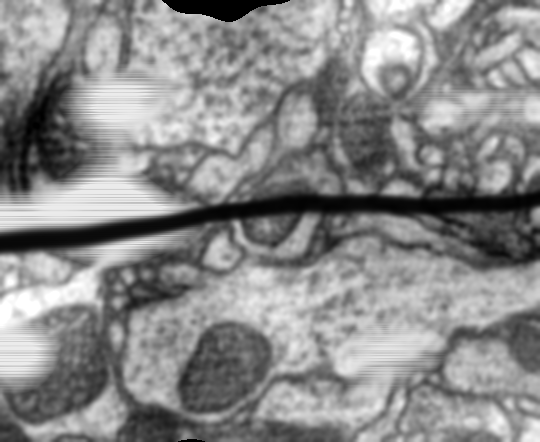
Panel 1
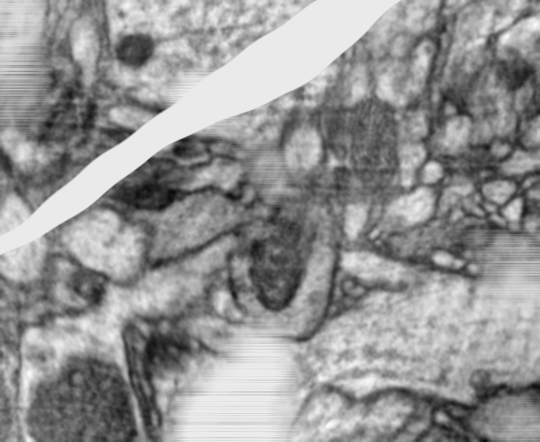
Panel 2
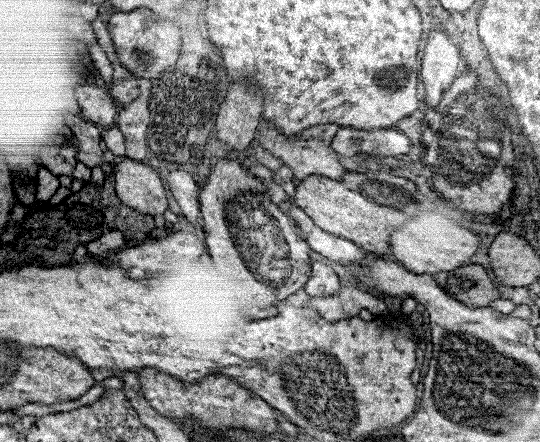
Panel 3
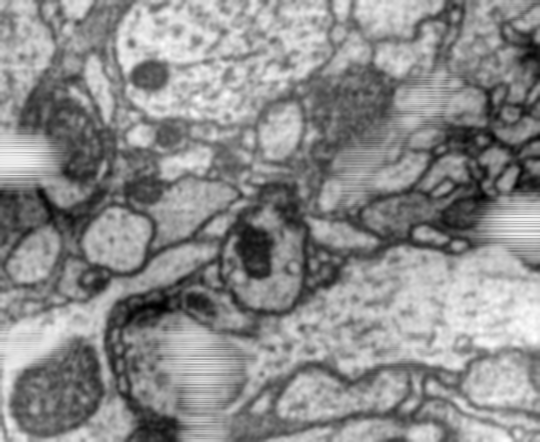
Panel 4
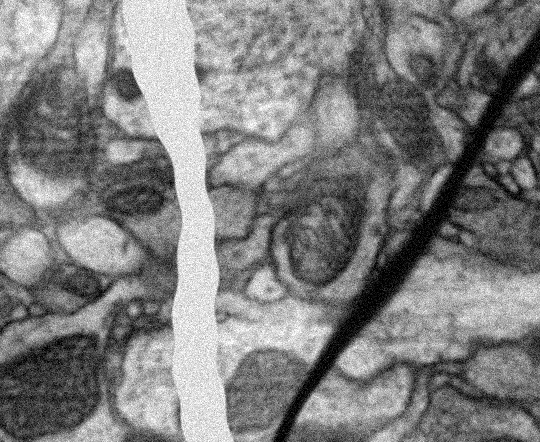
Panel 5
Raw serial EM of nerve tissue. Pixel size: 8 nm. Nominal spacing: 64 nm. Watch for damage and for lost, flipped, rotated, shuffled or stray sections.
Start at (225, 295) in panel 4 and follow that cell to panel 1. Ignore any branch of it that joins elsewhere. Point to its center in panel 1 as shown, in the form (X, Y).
(183, 273)

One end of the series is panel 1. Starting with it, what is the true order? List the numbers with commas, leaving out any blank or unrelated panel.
1, 5, 3, 2, 4

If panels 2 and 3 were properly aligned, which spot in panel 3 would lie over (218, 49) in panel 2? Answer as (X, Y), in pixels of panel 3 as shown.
(303, 76)

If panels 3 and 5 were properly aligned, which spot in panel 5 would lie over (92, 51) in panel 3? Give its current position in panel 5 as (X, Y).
(471, 62)

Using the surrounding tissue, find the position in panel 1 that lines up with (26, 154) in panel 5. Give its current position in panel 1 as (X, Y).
(46, 168)

